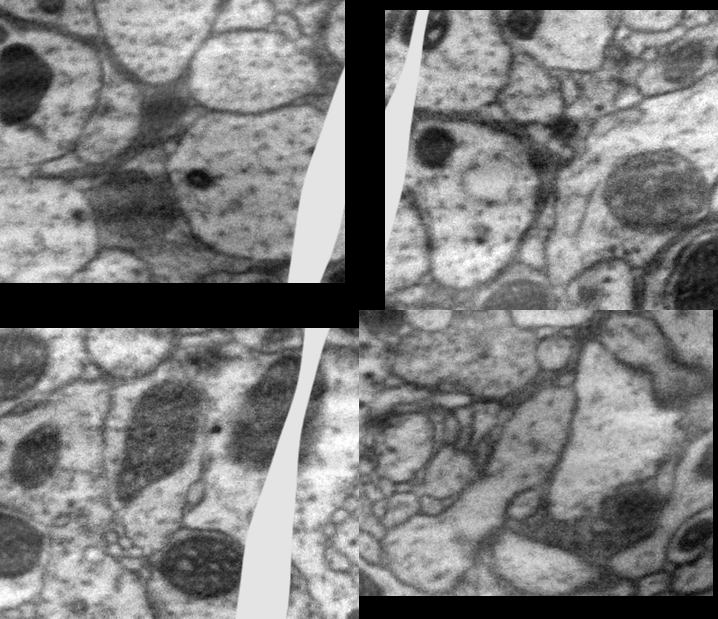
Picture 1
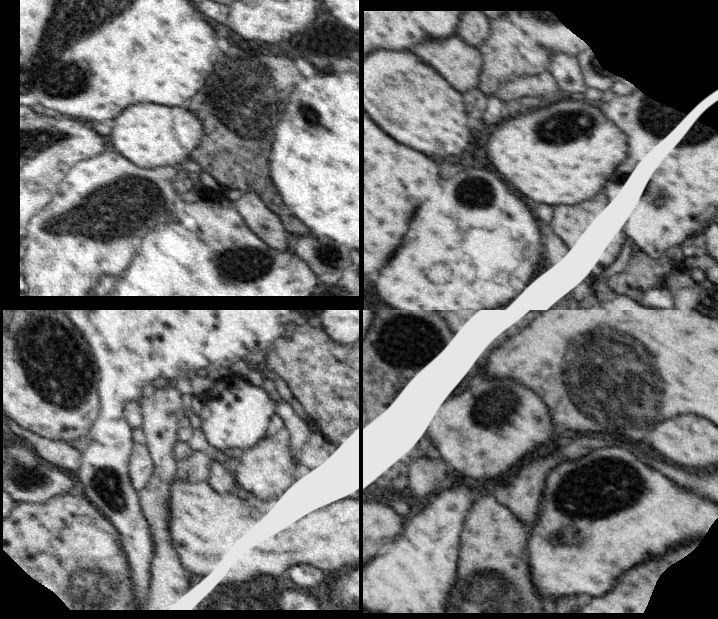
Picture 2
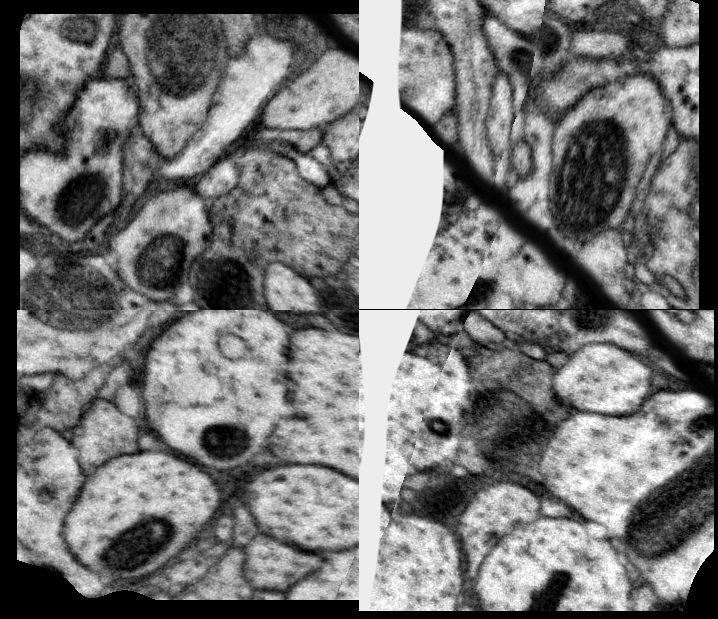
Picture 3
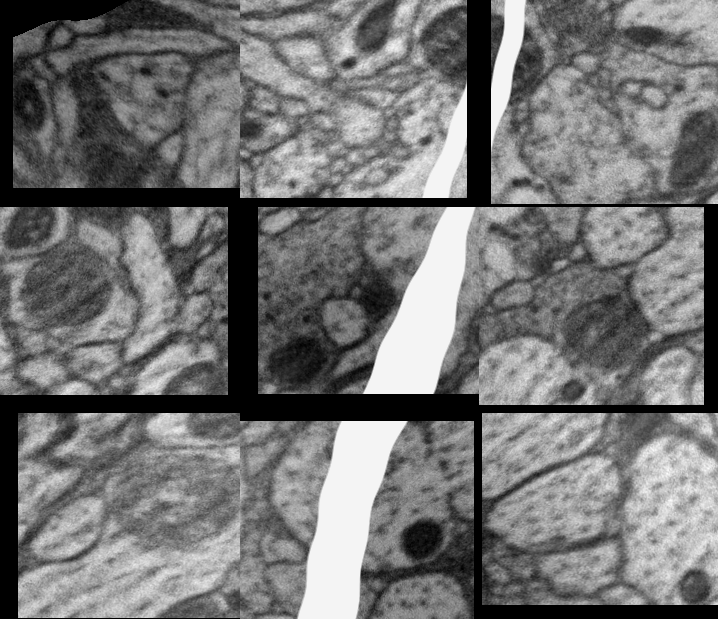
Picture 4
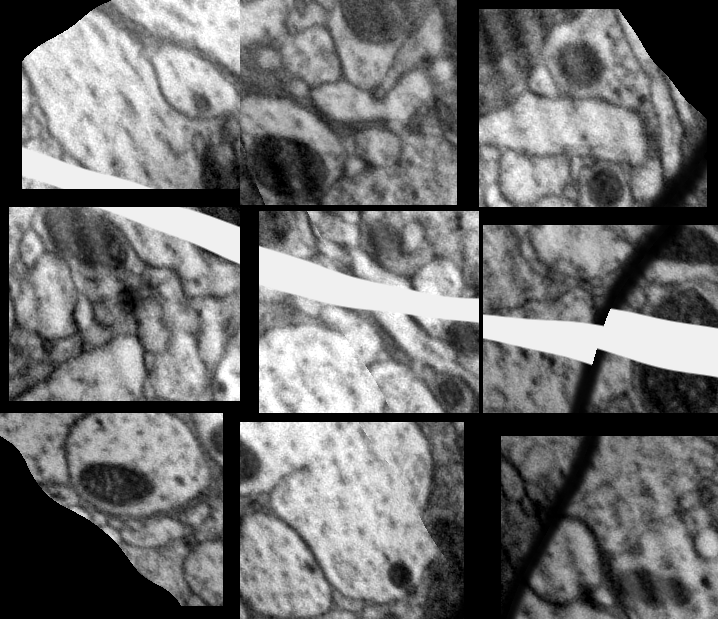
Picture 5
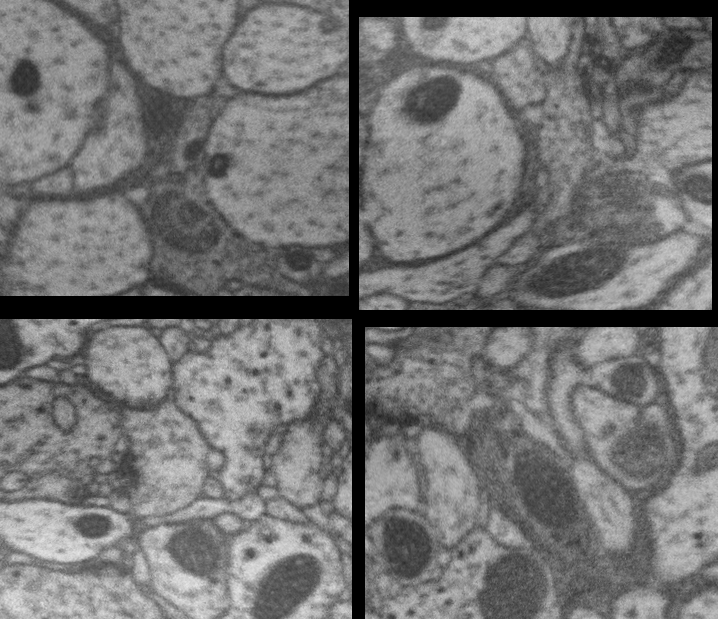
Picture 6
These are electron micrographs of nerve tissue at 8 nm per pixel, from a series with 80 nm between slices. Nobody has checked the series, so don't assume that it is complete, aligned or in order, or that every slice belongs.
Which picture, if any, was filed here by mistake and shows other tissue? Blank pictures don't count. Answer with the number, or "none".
none

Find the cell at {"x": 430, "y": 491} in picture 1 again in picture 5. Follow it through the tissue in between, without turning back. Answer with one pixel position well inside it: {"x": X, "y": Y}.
{"x": 524, "y": 178}

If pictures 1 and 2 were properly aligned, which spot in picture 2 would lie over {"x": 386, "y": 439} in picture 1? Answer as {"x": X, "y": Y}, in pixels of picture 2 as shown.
{"x": 229, "y": 396}

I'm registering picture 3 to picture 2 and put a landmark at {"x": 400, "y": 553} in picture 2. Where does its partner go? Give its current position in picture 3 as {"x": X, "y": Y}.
{"x": 260, "y": 87}

